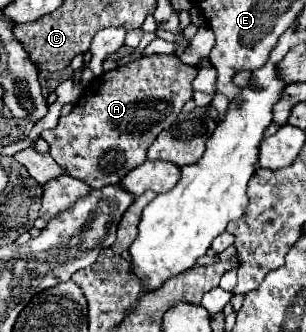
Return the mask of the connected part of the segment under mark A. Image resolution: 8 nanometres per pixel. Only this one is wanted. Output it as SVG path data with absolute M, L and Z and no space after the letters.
M151 55L141 57L125 67L113 71L113 75L101 75L97 81L91 81L83 89L83 97L75 103L69 115L59 117L55 129L43 131L41 137L49 143L49 153L71 177L85 181L93 189L119 183L131 169L141 165L147 159L149 145L157 139L163 129L175 121L183 105L193 99L193 77L197 75L195 67L189 67L179 61L177 55Z

